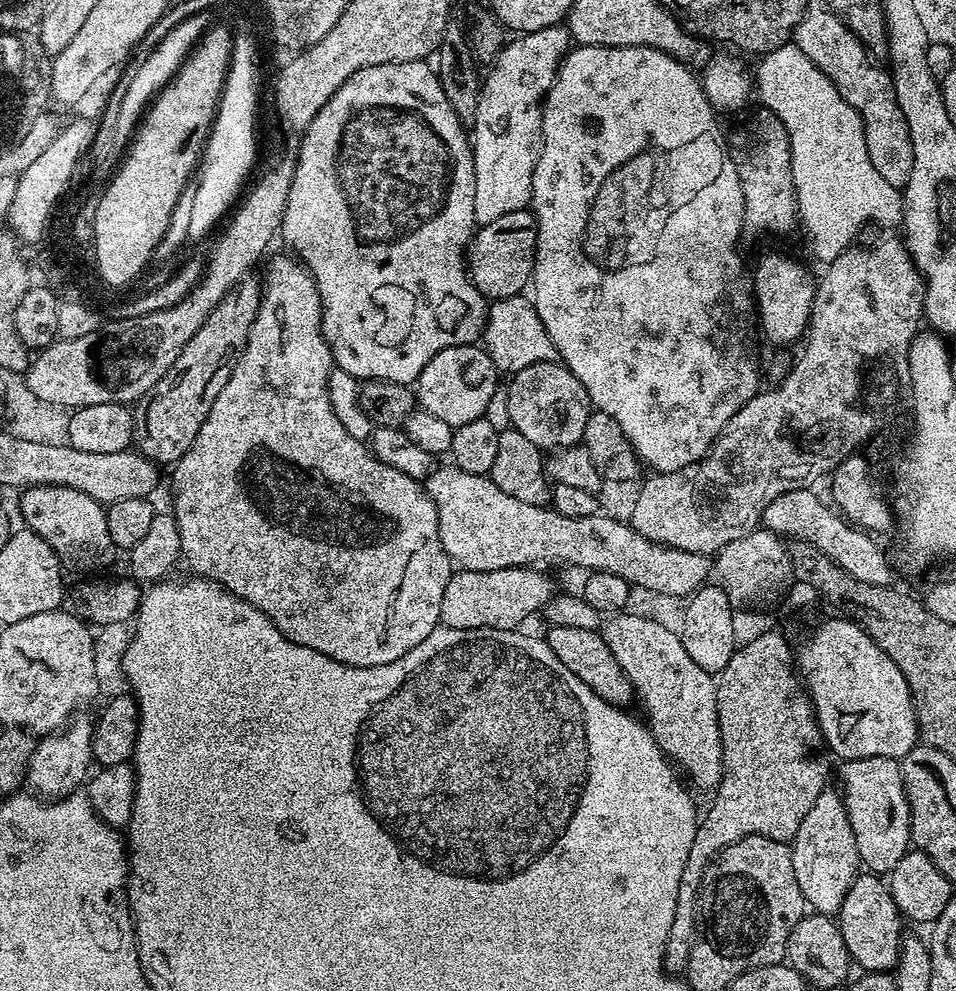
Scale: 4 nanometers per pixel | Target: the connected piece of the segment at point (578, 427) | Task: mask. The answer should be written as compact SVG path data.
M547 360L515 373L506 385L511 427L541 450L575 448L584 439L588 416L594 410L586 386L562 362Z

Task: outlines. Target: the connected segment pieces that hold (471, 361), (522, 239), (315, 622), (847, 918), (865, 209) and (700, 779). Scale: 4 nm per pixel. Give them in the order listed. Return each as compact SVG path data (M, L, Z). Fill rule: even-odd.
M476 344L450 346L438 354L434 354L434 358L430 358L428 365L421 370L420 379L414 385L415 399L421 409L434 414L435 417L448 423L455 430L465 426L468 422L474 422L475 419L483 417L486 406L490 406L490 398L494 398L494 394L498 391L496 376L498 377L498 369L483 347Z
M531 211L502 214L502 218L494 218L494 222L477 227L472 243L466 253L468 275L472 277L472 285L489 301L519 296L529 287L532 279L532 267L536 257L536 218Z
M295 255L276 256L272 261L267 261L268 269L262 272L262 295L260 297L260 305L258 306L258 314L254 318L254 322L250 326L250 334L246 338L246 346L242 350L242 354L238 358L238 362L234 366L234 370L230 374L230 378L226 382L226 386L222 386L222 394L218 394L218 398L214 398L214 406L210 406L210 414L206 418L206 422L202 422L202 430L198 430L198 438L194 438L194 446L190 446L190 450L186 450L186 454L182 454L182 458L176 461L172 472L172 504L174 515L176 517L176 525L180 530L182 538L182 556L192 567L191 571L195 575L204 577L205 580L213 580L216 584L222 585L228 592L242 600L249 600L254 607L262 610L274 622L274 626L278 626L278 630L286 638L290 638L290 642L294 642L298 646L310 646L310 650L318 650L318 654L326 654L326 658L334 658L334 662L342 662L349 664L355 668L369 668L370 666L382 666L394 662L398 658L402 658L402 654L406 654L410 650L414 650L414 646L418 646L418 642L422 642L426 638L430 638L430 634L440 624L440 611L442 610L442 594L446 591L446 582L450 582L454 565L452 559L446 554L446 550L440 541L438 534L438 510L434 506L434 502L428 497L428 489L421 481L413 477L407 476L402 471L395 469L394 466L388 466L382 462L372 452L371 447L365 441L351 437L347 432L346 426L342 426L342 422L338 420L334 412L334 406L331 405L331 394L329 392L329 376L334 367L332 351L329 350L328 344L324 340L324 332L320 328L320 295L316 289L316 283L308 269L300 263Z
M867 870L861 871L856 881L846 890L846 898L842 898L842 906L838 913L838 923L842 930L842 942L846 942L846 950L851 963L856 964L865 973L891 973L900 960L900 941L902 917L892 897L887 883L879 875Z
M789 42L783 44L778 50L767 52L764 56L759 57L757 68L754 68L754 84L758 89L758 100L760 100L765 109L773 112L782 122L782 126L788 135L790 142L790 156L792 158L792 177L796 186L796 210L798 213L799 223L804 224L804 232L808 235L808 240L812 243L812 252L821 262L827 262L838 258L846 251L847 248L853 247L857 243L856 235L867 226L868 220L877 220L880 224L896 224L899 225L904 218L904 198L901 189L890 186L890 182L886 182L886 178L882 178L882 174L878 174L878 170L874 170L874 162L870 162L870 154L867 150L866 134L864 133L864 120L858 114L858 110L854 110L854 106L850 106L846 102L846 98L842 98L842 94L838 94L838 90L834 86L834 82L830 82L830 78L826 78L826 74L822 74L822 70L818 70L818 66L814 66L814 62L810 62L810 58L806 58L806 54L802 54L802 50L798 50L795 43Z
M632 610L609 615L603 621L602 635L606 646L610 646L610 654L618 658L618 666L622 666L626 678L631 682L635 699L644 703L644 712L649 720L647 723L658 747L665 756L675 761L678 768L680 763L679 771L685 777L688 775L698 787L715 789L724 773L724 755L718 730L718 702L713 673L702 670L702 667L686 654L683 642L675 631L672 633L666 625L659 624L648 616L635 616Z

